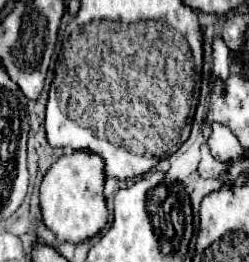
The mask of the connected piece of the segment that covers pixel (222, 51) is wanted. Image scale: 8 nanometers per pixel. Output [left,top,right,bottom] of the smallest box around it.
[213,38,229,80]

